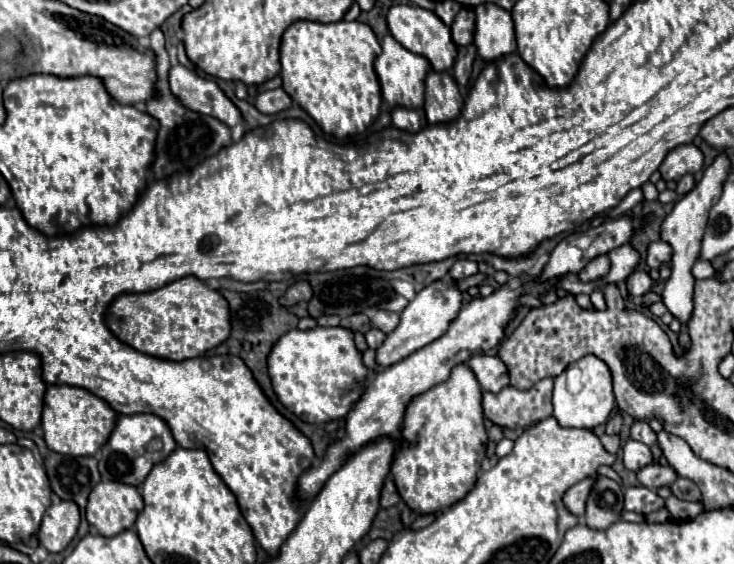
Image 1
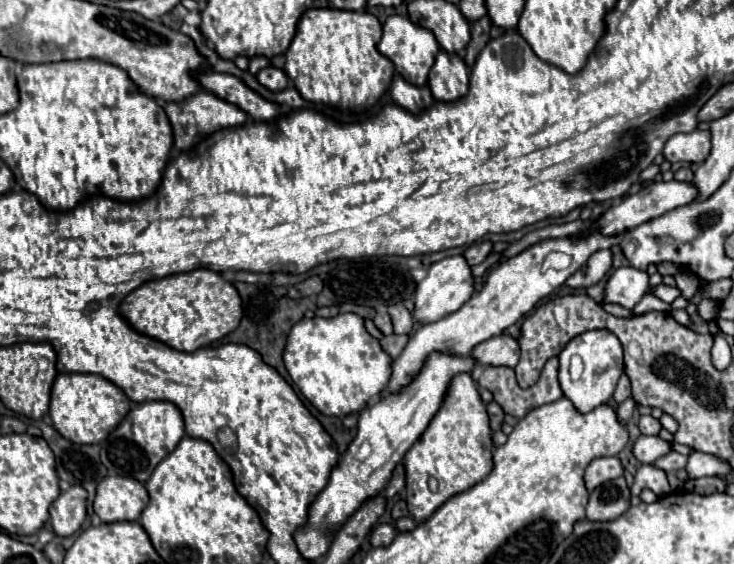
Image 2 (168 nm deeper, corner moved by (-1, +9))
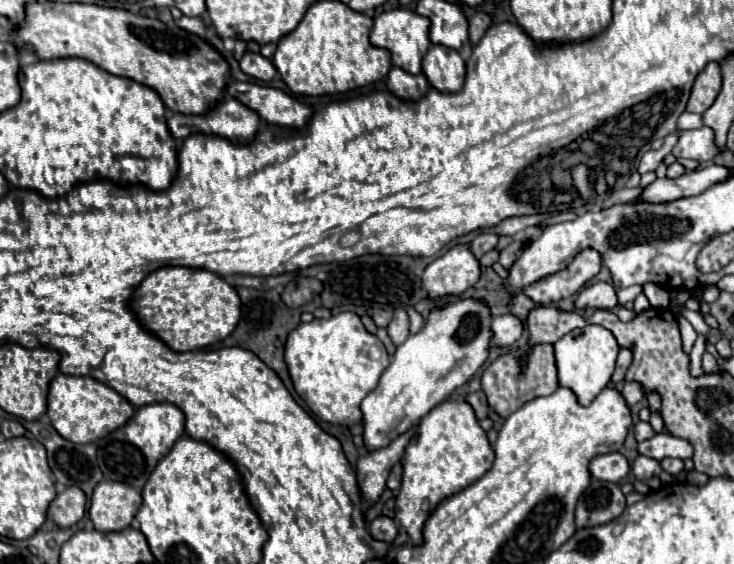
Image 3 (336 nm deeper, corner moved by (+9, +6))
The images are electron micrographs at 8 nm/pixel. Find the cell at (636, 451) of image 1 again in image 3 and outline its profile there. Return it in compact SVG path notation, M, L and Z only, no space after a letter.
M660 433L654 435L652 439L640 441L638 443L638 453L644 457L652 457L656 461L662 461L664 457L692 457L692 445L688 445L688 441L672 437L670 433Z

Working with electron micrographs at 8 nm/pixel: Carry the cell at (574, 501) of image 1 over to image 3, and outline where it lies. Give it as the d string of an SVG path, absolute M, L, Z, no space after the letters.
M620 453L596 455L596 457L590 461L590 467L588 467L588 469L590 469L592 479L612 481L612 483L618 483L618 481L624 479L626 473L630 471L626 457L620 455Z

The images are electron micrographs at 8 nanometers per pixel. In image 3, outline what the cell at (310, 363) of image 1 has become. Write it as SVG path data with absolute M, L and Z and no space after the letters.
M348 311L332 315L330 319L314 319L310 323L300 323L296 329L292 329L286 339L284 361L288 365L288 373L296 393L306 401L310 411L322 421L344 423L344 425L354 425L362 421L360 403L378 385L380 375L390 365L390 357L384 345L378 341L378 337L370 335L364 329L360 317Z

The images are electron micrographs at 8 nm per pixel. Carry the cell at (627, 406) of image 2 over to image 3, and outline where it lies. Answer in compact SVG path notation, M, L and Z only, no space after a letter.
M624 383L624 387L622 387L620 393L622 393L622 397L624 397L624 401L628 405L636 405L644 397L640 385L636 385L636 383Z

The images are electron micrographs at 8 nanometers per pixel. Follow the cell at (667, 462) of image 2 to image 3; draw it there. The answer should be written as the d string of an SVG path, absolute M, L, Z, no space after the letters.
M662 459L660 465L662 465L662 469L668 471L670 475L678 475L680 471L684 471L684 463L682 463L682 459Z

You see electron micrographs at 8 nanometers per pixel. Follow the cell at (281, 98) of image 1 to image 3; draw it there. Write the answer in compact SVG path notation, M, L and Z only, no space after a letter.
M244 53L244 57L240 59L240 69L246 75L250 75L258 81L264 81L264 83L270 83L276 75L276 69L270 63L270 59L262 57L260 53Z

